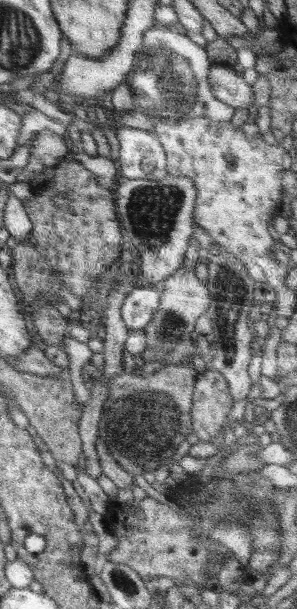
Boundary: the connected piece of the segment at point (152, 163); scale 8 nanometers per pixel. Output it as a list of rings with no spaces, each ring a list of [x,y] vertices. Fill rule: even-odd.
[[[120,126],[116,129],[116,133],[118,142],[120,142],[119,178],[127,180],[139,179],[151,183],[166,177],[166,154],[155,131]]]

